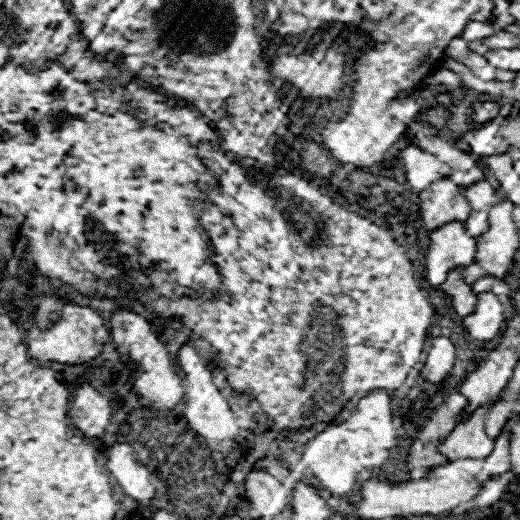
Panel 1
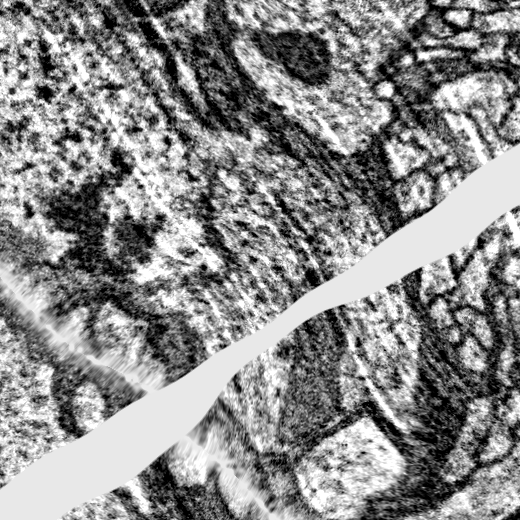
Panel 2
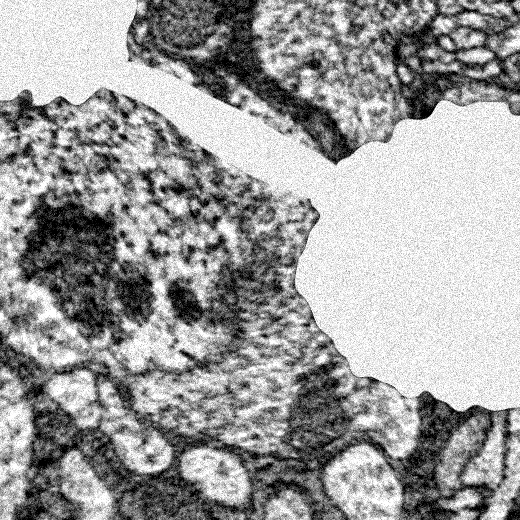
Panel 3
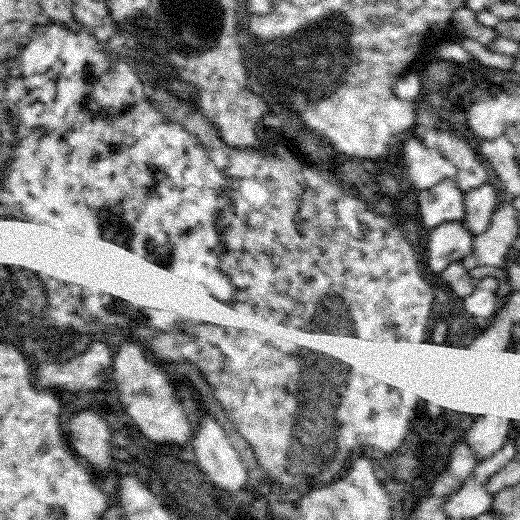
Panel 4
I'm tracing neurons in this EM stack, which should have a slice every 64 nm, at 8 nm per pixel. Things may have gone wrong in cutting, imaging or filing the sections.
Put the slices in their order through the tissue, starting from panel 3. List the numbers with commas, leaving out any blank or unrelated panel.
3, 2, 4, 1

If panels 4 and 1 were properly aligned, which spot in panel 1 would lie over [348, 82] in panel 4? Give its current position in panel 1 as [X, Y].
[348, 99]

